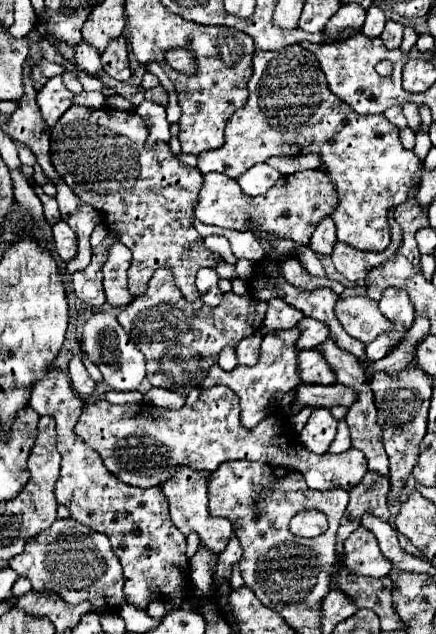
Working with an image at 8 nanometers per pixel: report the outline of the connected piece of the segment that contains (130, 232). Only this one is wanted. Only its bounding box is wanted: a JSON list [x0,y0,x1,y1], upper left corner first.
[50,106,222,302]

